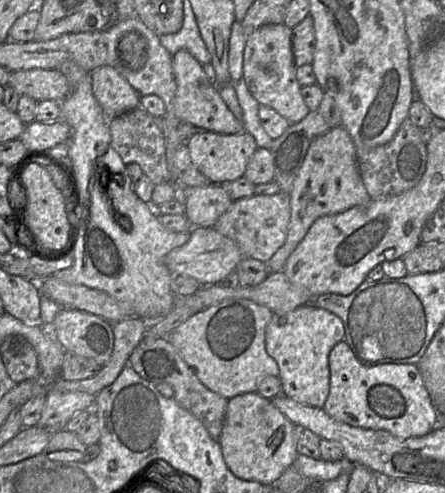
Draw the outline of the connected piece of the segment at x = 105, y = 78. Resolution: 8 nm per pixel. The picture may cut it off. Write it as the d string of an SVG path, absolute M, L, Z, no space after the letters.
M100 66L90 72L92 92L107 119L140 107L140 95L111 66Z

